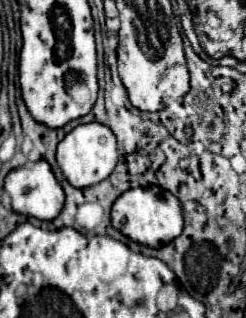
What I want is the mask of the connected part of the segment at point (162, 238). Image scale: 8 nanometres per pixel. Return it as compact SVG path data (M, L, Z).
M161 186L131 188L115 200L113 210L111 210L111 224L113 228L117 228L123 236L131 238L133 242L159 248L181 234L183 230L181 204L169 190L163 190Z

